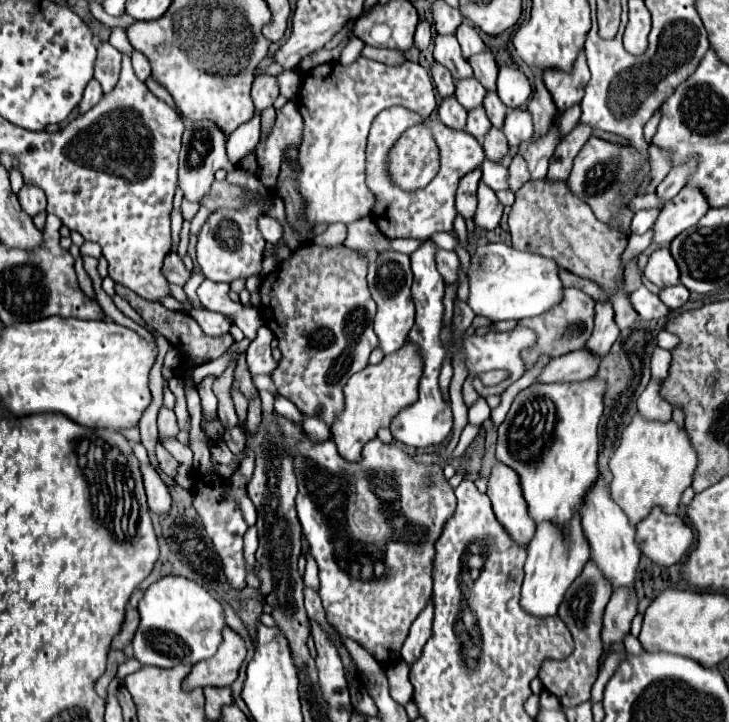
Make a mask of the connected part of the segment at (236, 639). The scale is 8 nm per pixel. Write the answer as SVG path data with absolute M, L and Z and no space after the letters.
M227 626L223 630L223 642L217 654L193 666L191 674L183 682L183 690L191 692L193 688L205 688L205 686L217 686L217 688L231 686L239 676L239 668L245 656L247 648L243 638Z

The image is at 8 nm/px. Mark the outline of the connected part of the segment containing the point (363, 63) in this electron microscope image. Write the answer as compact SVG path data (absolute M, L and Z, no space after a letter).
M359 56L357 62L341 66L339 62L325 62L315 66L303 78L297 90L297 106L303 116L303 142L299 150L299 186L305 198L305 212L311 224L321 222L355 222L361 216L371 214L375 196L365 184L365 144L373 118L391 106L405 106L421 116L429 116L437 102L433 92L433 80L429 70L415 62L405 62L401 66L387 66Z

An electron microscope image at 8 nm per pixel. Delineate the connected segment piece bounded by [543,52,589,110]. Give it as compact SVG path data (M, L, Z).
M581 52L581 58L577 58L573 64L573 74L561 74L561 70L545 70L543 80L559 110L567 110L573 104L579 104L585 94L585 84L589 82L585 52Z

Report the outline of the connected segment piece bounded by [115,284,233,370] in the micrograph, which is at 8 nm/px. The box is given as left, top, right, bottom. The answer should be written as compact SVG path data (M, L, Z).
M115 284L115 292L117 292L119 296L123 296L123 298L131 304L131 308L133 308L135 312L139 312L139 316L141 316L149 326L153 326L155 330L159 330L159 334L163 334L163 336L181 352L181 358L187 356L187 370L189 370L189 368L195 364L195 360L199 360L199 358L205 358L205 360L215 360L215 358L219 358L219 356L233 344L233 336L231 336L231 334L223 334L223 336L211 338L211 336L207 336L207 334L199 328L199 324L197 324L189 314L167 310L167 308L165 308L163 304L159 304L159 302L143 300L141 296L133 294L133 290L129 290L127 286L123 288L121 284Z

